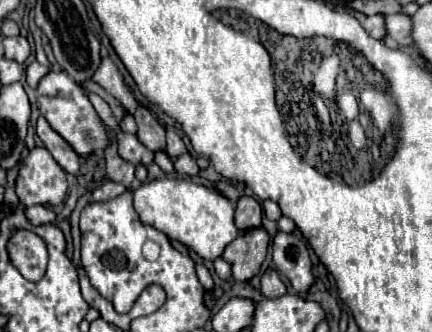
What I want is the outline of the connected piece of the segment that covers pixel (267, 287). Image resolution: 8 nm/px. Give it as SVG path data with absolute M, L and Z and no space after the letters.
M267 269L261 277L261 291L265 297L281 297L287 293L285 283L279 279L275 269Z

